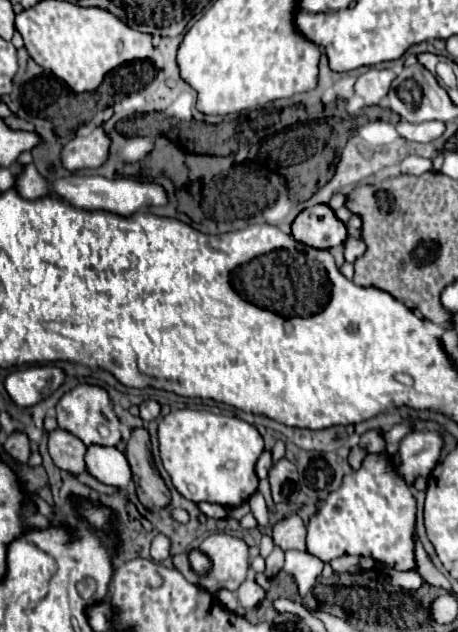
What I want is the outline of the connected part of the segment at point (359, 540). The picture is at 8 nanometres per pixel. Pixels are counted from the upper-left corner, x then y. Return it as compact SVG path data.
M370 455L362 463L362 469L344 477L342 487L330 493L326 503L310 519L306 551L324 563L344 553L372 555L394 569L406 571L414 567L414 521L416 501L410 485L394 473L390 457L384 459L382 455Z

